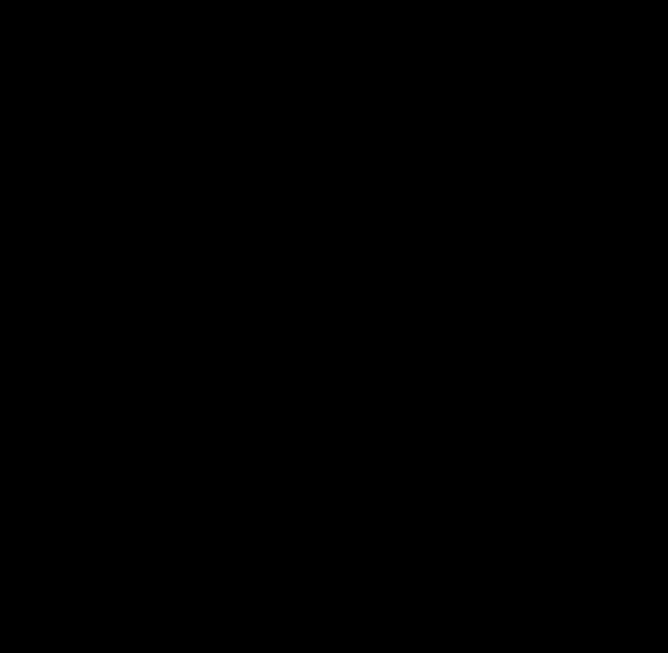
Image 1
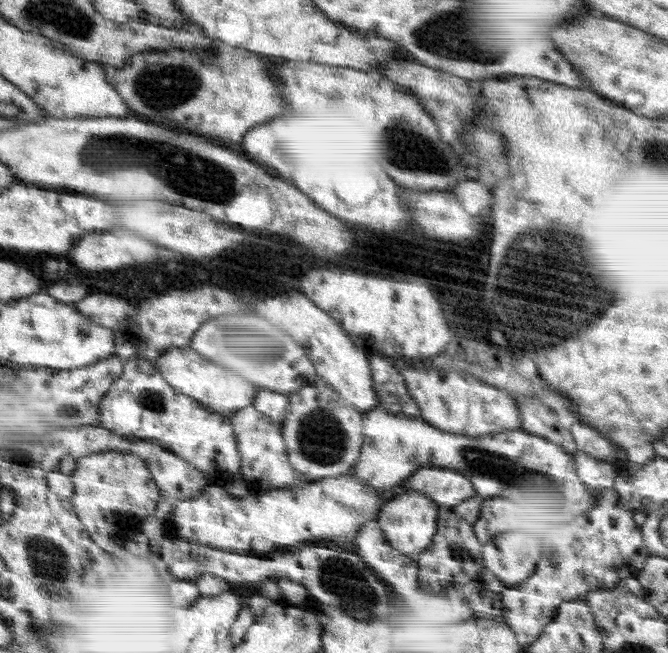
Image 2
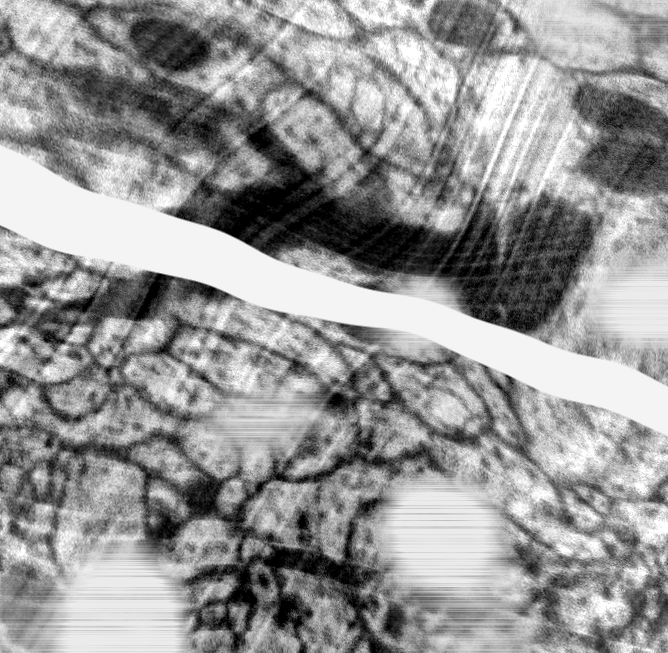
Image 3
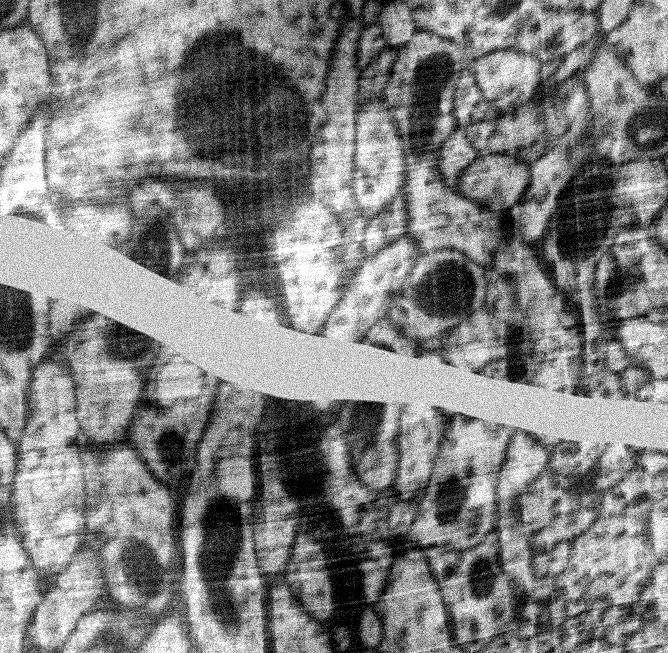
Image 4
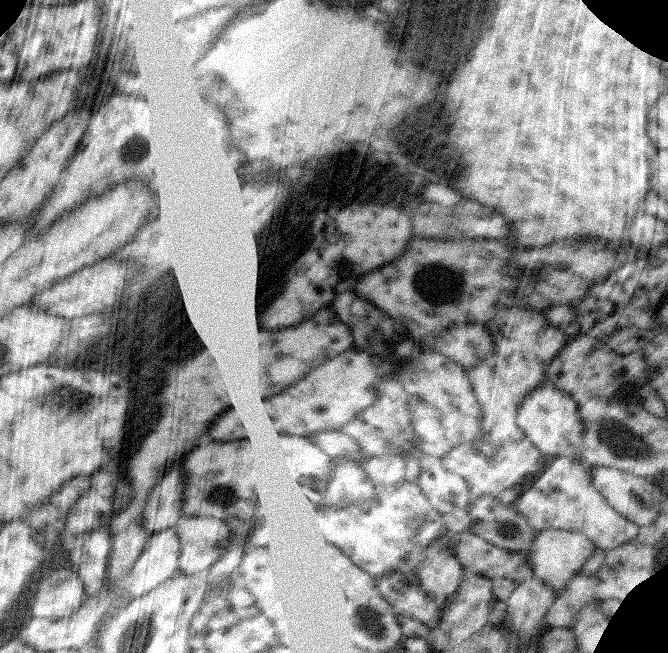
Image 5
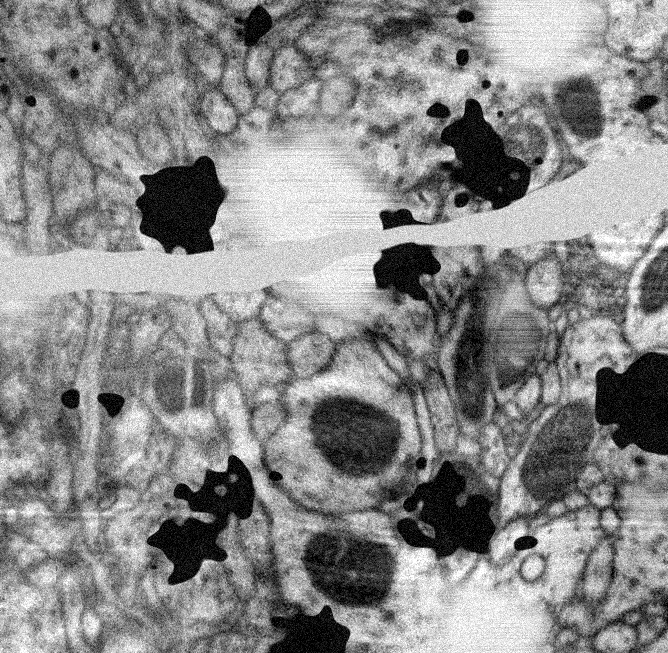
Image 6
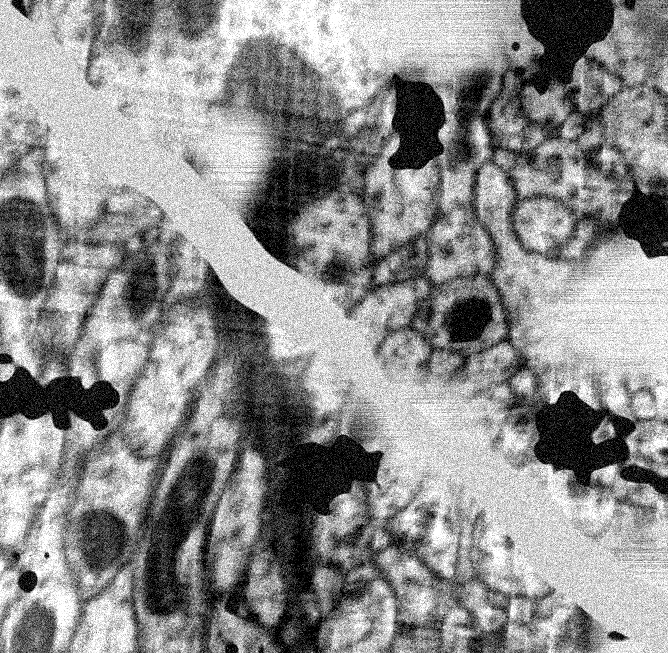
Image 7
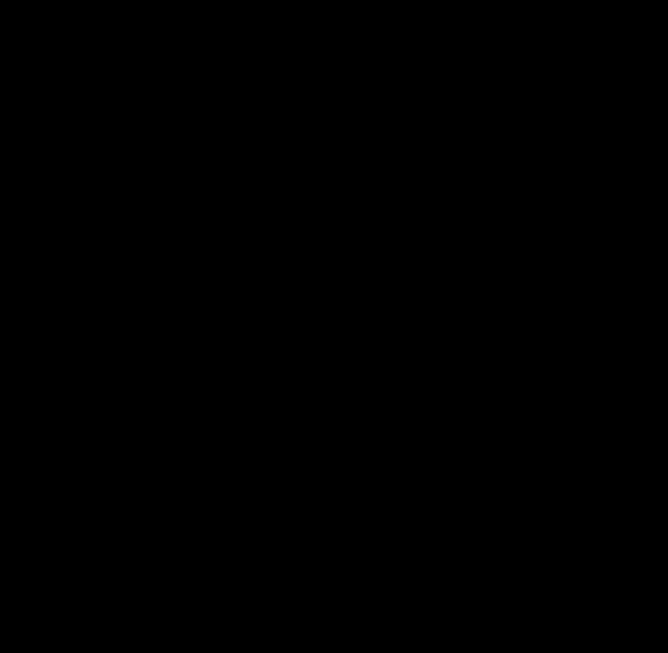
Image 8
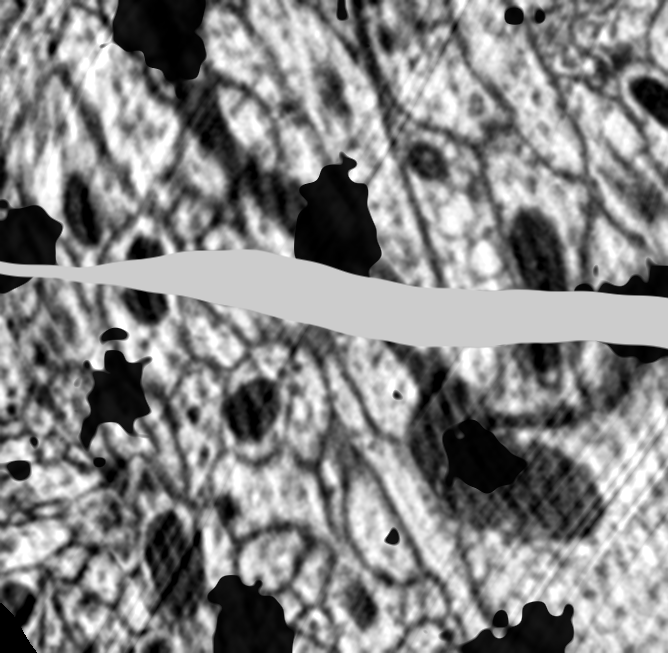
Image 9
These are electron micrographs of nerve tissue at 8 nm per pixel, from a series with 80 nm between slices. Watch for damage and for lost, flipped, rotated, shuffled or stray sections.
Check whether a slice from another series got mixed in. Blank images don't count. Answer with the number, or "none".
6

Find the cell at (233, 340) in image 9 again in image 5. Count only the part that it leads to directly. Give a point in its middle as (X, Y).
(246, 478)

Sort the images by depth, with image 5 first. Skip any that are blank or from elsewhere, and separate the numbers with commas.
5, 3, 7, 2, 4, 9

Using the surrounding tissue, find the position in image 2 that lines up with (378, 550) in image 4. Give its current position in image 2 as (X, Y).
(136, 323)

